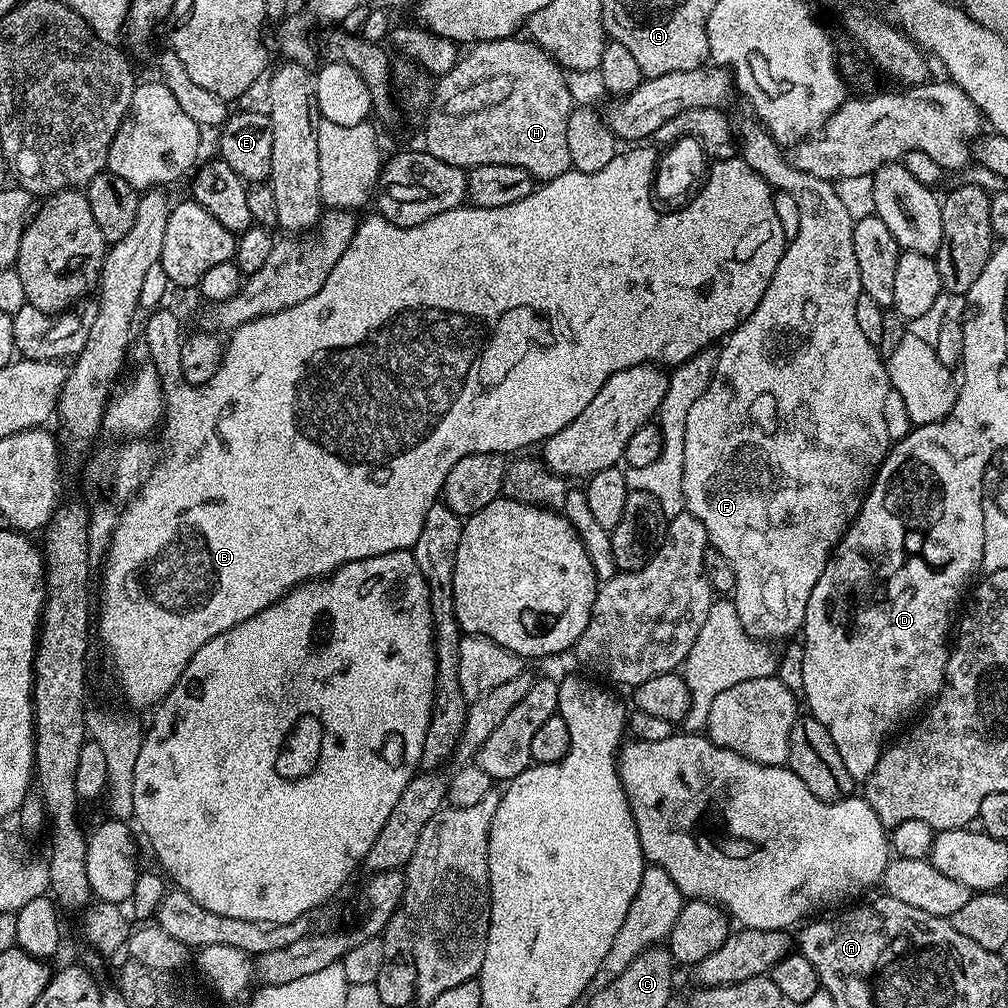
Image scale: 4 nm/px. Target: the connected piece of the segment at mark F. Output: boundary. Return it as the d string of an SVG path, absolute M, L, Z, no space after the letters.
M755 118L749 120L736 120L734 124L734 132L738 137L738 152L739 155L747 162L752 169L761 176L768 185L770 185L777 193L785 192L790 199L796 200L796 237L787 241L784 257L778 262L778 266L772 275L770 286L766 290L766 294L762 294L762 302L758 302L758 306L754 310L754 314L750 314L750 318L746 318L739 324L732 332L729 332L726 339L723 341L720 348L720 357L718 358L718 366L714 370L714 378L710 382L710 386L706 386L706 394L702 394L702 398L698 398L698 402L694 402L694 406L690 406L690 415L686 418L686 450L682 458L682 494L684 495L684 506L687 512L694 514L694 518L698 518L698 522L702 522L702 526L706 526L706 534L708 535L708 542L711 547L718 550L718 554L722 554L722 558L726 558L726 562L730 562L730 566L734 566L734 582L736 583L736 590L734 593L734 603L738 610L738 618L742 618L742 626L747 632L755 638L755 640L763 640L765 642L773 642L772 640L784 640L787 636L792 636L801 631L804 626L804 619L806 618L806 602L810 602L810 593L814 590L814 585L818 583L818 578L822 578L822 570L826 570L826 562L832 556L832 551L836 549L836 543L844 538L844 533L847 532L848 527L856 521L856 516L862 510L864 500L868 496L868 492L872 489L872 483L876 480L876 474L880 471L880 465L883 464L885 456L888 455L890 441L887 436L886 423L882 414L882 406L885 405L886 398L890 393L890 385L888 382L888 365L884 357L880 355L880 349L877 345L870 342L870 338L866 338L866 334L862 334L862 329L858 326L858 318L854 318L854 309L858 306L858 298L862 295L860 290L860 279L858 278L858 261L854 258L854 234L852 233L852 225L854 223L854 215L850 209L844 205L842 197L836 193L837 185L831 180L823 180L822 178L814 178L814 174L806 174L806 170L798 170L787 159L780 157L782 152L781 145L776 143L772 133Z

